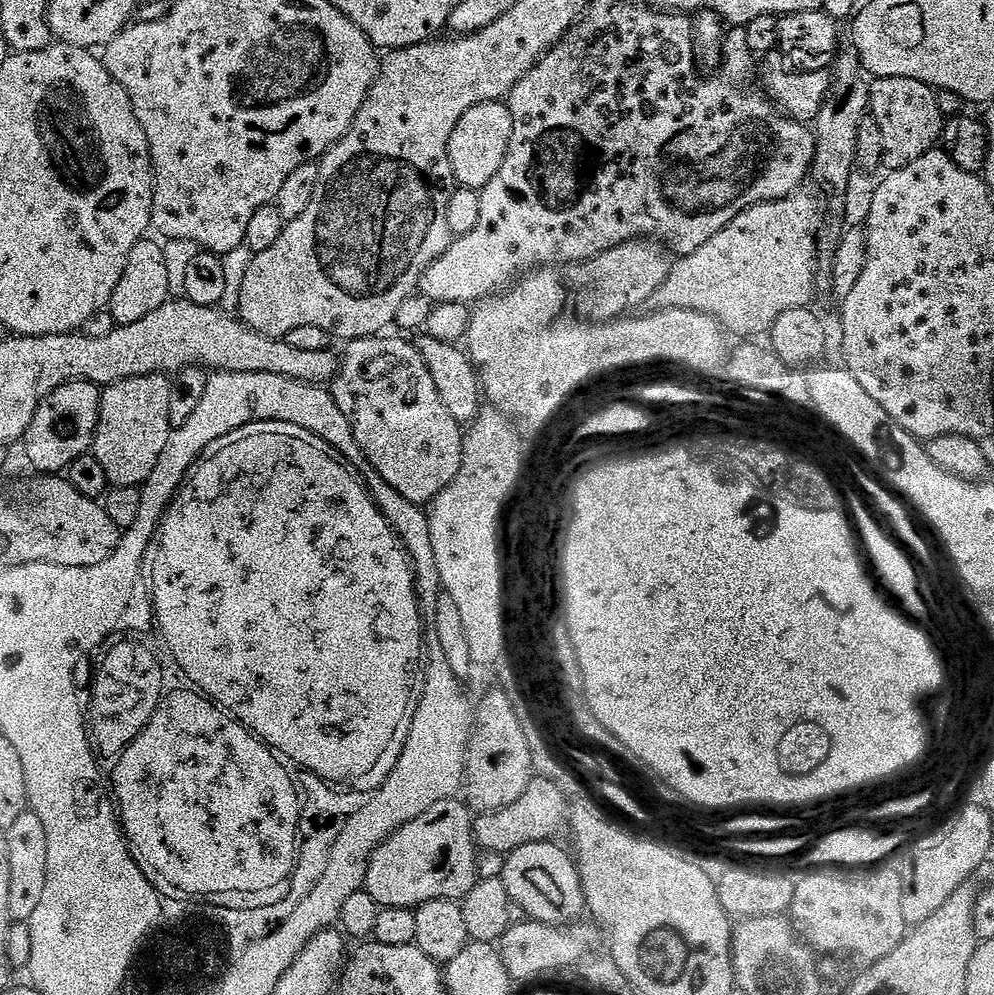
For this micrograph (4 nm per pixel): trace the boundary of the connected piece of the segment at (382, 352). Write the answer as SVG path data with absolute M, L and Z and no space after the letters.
M381 334L379 336L363 336L361 340L353 340L342 352L342 359L332 379L330 391L338 410L346 414L346 422L350 422L350 430L354 430L354 438L358 438L358 446L366 454L370 466L402 494L402 498L410 498L410 502L421 506L431 505L432 500L454 478L458 478L458 470L462 466L464 453L464 437L462 425L450 418L450 410L442 406L442 398L438 398L438 386L434 386L434 378L430 378L430 370L426 370L426 362L422 362L422 354L416 349L411 339L399 335Z

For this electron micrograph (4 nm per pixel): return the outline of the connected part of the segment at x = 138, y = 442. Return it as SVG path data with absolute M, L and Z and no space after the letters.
M155 372L154 374L146 374L145 376L135 376L134 378L126 378L119 380L113 384L107 385L100 393L100 417L98 418L98 426L96 434L92 437L91 455L98 458L98 462L102 462L102 470L106 470L106 478L112 488L140 488L150 478L150 474L154 474L154 466L158 466L158 458L162 458L162 450L166 450L166 442L172 433L172 423L170 422L170 402L172 401L172 385L173 381L167 375Z

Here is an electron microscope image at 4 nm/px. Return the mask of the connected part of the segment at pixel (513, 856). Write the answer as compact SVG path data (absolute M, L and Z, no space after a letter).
M556 842L527 844L507 853L504 858L503 882L513 905L525 913L525 917L543 924L575 925L580 915L585 915L584 891L575 859L568 856Z

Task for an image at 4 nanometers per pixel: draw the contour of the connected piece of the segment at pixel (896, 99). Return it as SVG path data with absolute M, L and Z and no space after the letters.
M882 77L870 84L870 115L876 119L882 130L885 144L883 167L888 172L902 166L910 166L922 158L922 154L933 151L941 143L944 135L946 113L940 109L937 89L912 78Z

